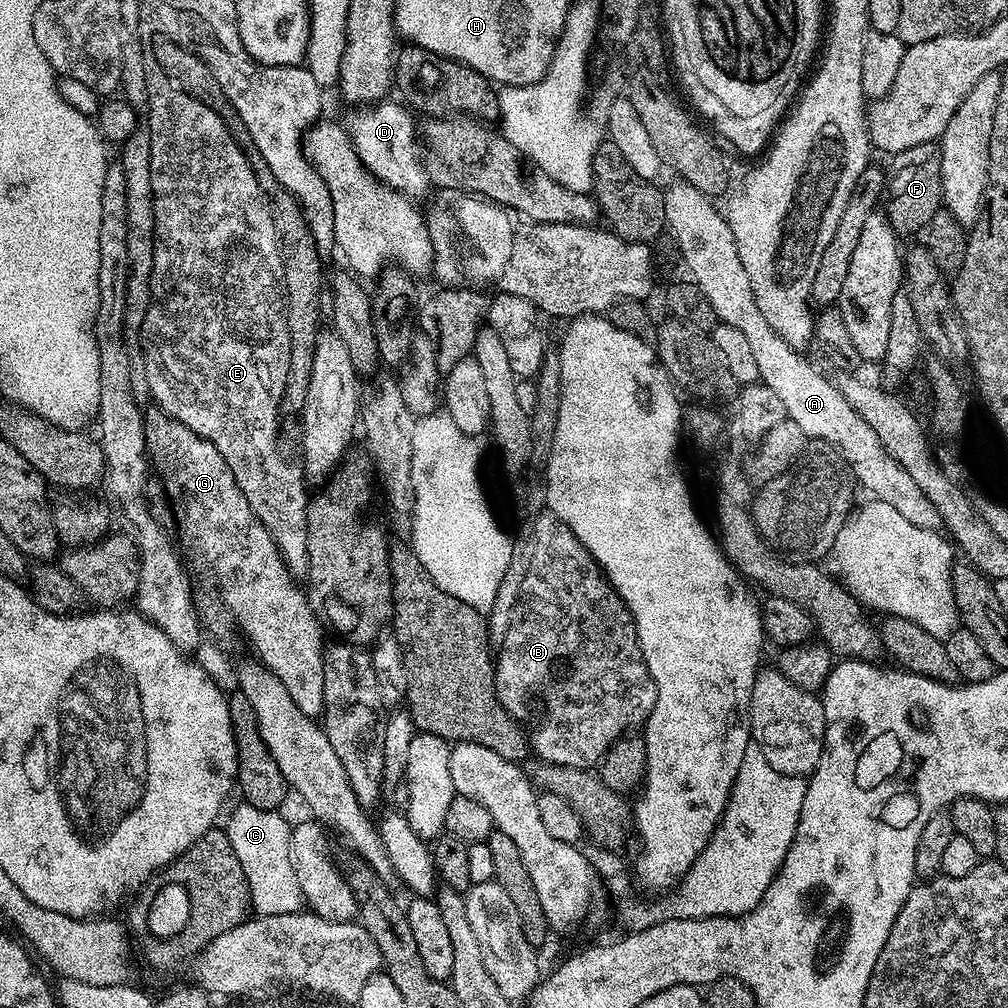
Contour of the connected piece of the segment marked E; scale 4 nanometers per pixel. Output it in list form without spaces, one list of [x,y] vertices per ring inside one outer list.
[[[149,59],[149,62],[148,62],[148,106],[147,106],[147,109],[146,109],[146,115],[148,115],[148,121],[146,121],[146,127],[147,127],[147,129],[148,129],[148,133],[149,133],[149,134],[150,134],[150,182],[151,182],[151,183],[152,183],[152,197],[153,197],[153,198],[155,198],[155,200],[156,200],[156,201],[155,201],[155,202],[154,202],[154,230],[155,230],[155,231],[156,231],[156,241],[155,241],[155,242],[154,242],[154,260],[153,260],[153,262],[152,262],[152,277],[151,277],[151,278],[150,278],[150,290],[151,290],[151,291],[152,291],[152,302],[151,302],[151,304],[149,304],[149,305],[148,305],[148,313],[147,313],[147,314],[146,314],[146,318],[145,318],[145,319],[144,319],[144,325],[143,325],[143,326],[142,326],[142,330],[141,330],[141,331],[140,331],[140,345],[141,345],[141,346],[142,346],[142,350],[143,350],[143,351],[144,351],[144,365],[145,365],[145,366],[146,366],[146,373],[148,373],[148,374],[149,374],[149,386],[150,386],[150,390],[151,390],[151,391],[152,391],[152,395],[151,395],[151,399],[152,399],[152,400],[153,400],[153,401],[154,401],[154,404],[155,404],[155,407],[158,407],[158,408],[161,408],[161,410],[163,410],[163,412],[165,412],[165,413],[166,413],[166,414],[167,414],[167,416],[169,416],[169,417],[170,417],[170,419],[172,419],[172,420],[177,420],[177,421],[178,421],[178,422],[182,422],[182,426],[186,426],[186,427],[187,427],[187,428],[189,428],[189,429],[190,429],[190,430],[194,430],[194,434],[198,434],[198,435],[199,435],[199,436],[201,436],[201,437],[202,437],[202,438],[206,438],[206,439],[207,439],[207,440],[209,440],[209,441],[210,441],[210,443],[211,443],[211,444],[212,444],[212,445],[214,445],[214,446],[215,446],[215,448],[216,448],[216,449],[217,449],[217,450],[218,450],[218,454],[222,454],[222,458],[226,458],[226,466],[230,466],[230,470],[231,470],[231,471],[232,471],[232,473],[233,473],[233,474],[234,474],[234,478],[235,478],[235,479],[236,479],[236,481],[237,481],[237,482],[238,482],[238,486],[239,486],[239,487],[240,487],[240,489],[241,489],[241,490],[242,490],[242,494],[243,494],[243,495],[244,495],[244,497],[245,497],[245,498],[246,498],[246,502],[250,502],[250,510],[254,510],[254,514],[255,514],[255,515],[256,515],[256,516],[257,516],[257,518],[258,518],[258,519],[260,519],[260,521],[261,521],[261,522],[262,522],[262,526],[266,526],[266,530],[267,530],[267,531],[268,531],[268,533],[269,533],[269,534],[270,534],[270,538],[274,538],[274,542],[275,542],[275,543],[276,543],[276,549],[277,549],[277,550],[279,550],[279,551],[280,551],[280,556],[281,556],[281,558],[283,558],[283,559],[284,559],[284,565],[285,565],[285,566],[287,566],[287,567],[288,567],[288,570],[289,570],[289,572],[291,572],[291,573],[292,573],[292,575],[293,575],[293,577],[296,577],[296,578],[304,578],[304,577],[307,577],[307,575],[308,575],[308,547],[307,547],[307,546],[306,546],[306,510],[307,510],[307,509],[308,509],[308,501],[309,501],[309,499],[310,499],[310,492],[307,492],[307,490],[306,490],[306,489],[304,489],[304,487],[306,487],[306,481],[305,481],[305,479],[304,479],[304,469],[303,469],[303,467],[301,467],[301,465],[300,465],[300,464],[299,464],[299,463],[297,463],[297,461],[296,461],[296,464],[295,464],[295,462],[294,462],[294,461],[292,461],[292,460],[287,460],[287,458],[286,458],[286,457],[284,457],[284,456],[283,456],[283,454],[282,454],[282,453],[280,453],[280,440],[279,440],[279,438],[278,438],[278,437],[276,437],[276,435],[278,435],[278,434],[279,434],[279,432],[280,432],[280,424],[279,424],[279,420],[280,420],[280,416],[281,416],[281,417],[282,417],[282,405],[283,405],[283,402],[284,402],[284,391],[285,391],[285,390],[286,390],[286,376],[287,376],[287,374],[288,374],[288,371],[289,371],[289,370],[290,370],[290,330],[289,330],[289,329],[288,329],[288,327],[287,327],[287,326],[286,326],[286,318],[287,318],[287,317],[288,317],[288,307],[287,307],[287,306],[286,306],[286,298],[285,298],[285,297],[284,297],[284,275],[283,275],[283,274],[282,274],[282,258],[281,258],[281,257],[280,257],[280,247],[279,247],[279,246],[278,246],[278,242],[277,242],[277,241],[276,241],[276,238],[266,238],[266,226],[268,226],[268,224],[266,224],[266,220],[262,220],[262,203],[260,203],[260,204],[252,204],[252,188],[246,188],[246,172],[244,172],[244,163],[246,163],[246,162],[242,162],[242,164],[240,164],[240,162],[238,162],[238,160],[240,160],[240,156],[236,156],[236,152],[232,152],[232,144],[230,144],[230,142],[206,142],[206,128],[208,128],[208,136],[210,136],[210,132],[212,132],[212,134],[216,134],[216,130],[218,130],[218,138],[220,138],[220,130],[222,130],[222,125],[224,125],[224,124],[225,124],[225,123],[226,123],[226,122],[218,122],[218,118],[219,118],[219,117],[220,117],[220,115],[219,115],[219,114],[218,114],[218,113],[216,113],[216,112],[215,112],[215,111],[214,111],[214,110],[210,110],[210,106],[206,106],[206,105],[205,105],[205,104],[203,104],[203,102],[201,102],[201,101],[200,101],[200,100],[196,100],[196,99],[195,99],[195,98],[193,98],[193,96],[191,96],[191,95],[190,95],[190,94],[186,94],[186,93],[185,93],[185,92],[184,92],[184,91],[183,91],[183,90],[182,90],[182,89],[180,89],[180,88],[179,88],[179,86],[178,86],[178,85],[176,85],[176,83],[175,83],[175,82],[173,82],[173,80],[171,80],[171,79],[170,79],[170,78],[166,78],[166,74],[165,74],[165,73],[164,73],[164,71],[163,71],[163,70],[162,70],[162,66],[158,66],[158,62],[157,62],[157,61],[156,61],[156,60],[153,60],[153,59]]]

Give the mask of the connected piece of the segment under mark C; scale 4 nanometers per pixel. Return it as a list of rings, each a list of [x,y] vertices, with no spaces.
[[[242,802],[231,814],[224,831],[230,838],[234,852],[246,874],[248,889],[251,891],[251,905],[263,916],[294,913],[301,911],[304,901],[298,886],[294,864],[290,859],[291,823],[287,823],[281,813],[273,809],[254,807]]]

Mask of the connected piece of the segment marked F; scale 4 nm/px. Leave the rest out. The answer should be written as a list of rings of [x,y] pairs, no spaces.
[[[919,144],[910,146],[910,150],[895,153],[894,160],[904,164],[896,173],[891,173],[890,187],[886,192],[886,215],[890,226],[896,232],[897,237],[912,236],[916,231],[927,229],[930,218],[934,218],[936,212],[941,211],[944,195],[942,194],[942,158],[940,157],[940,145]]]

